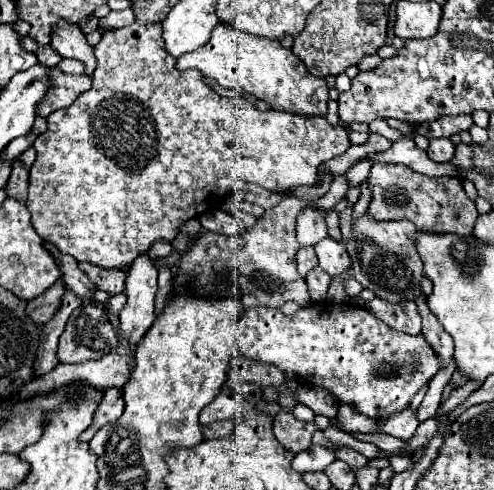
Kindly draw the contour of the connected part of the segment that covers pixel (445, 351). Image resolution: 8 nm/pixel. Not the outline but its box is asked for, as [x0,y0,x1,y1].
[414,297,454,365]

